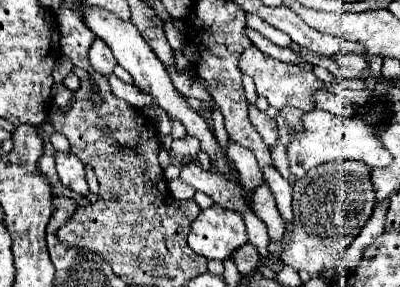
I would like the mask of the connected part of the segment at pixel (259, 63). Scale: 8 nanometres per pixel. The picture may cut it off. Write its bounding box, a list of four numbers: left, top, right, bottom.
[238,48,324,112]

